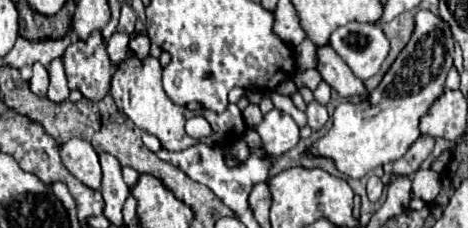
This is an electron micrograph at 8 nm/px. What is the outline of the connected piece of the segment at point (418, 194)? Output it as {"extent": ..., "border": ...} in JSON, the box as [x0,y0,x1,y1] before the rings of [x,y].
{"extent":[413,168,441,204],"border":[[[419,168],[413,176],[413,198],[421,198],[431,204],[441,190],[439,174],[431,168]]]}

